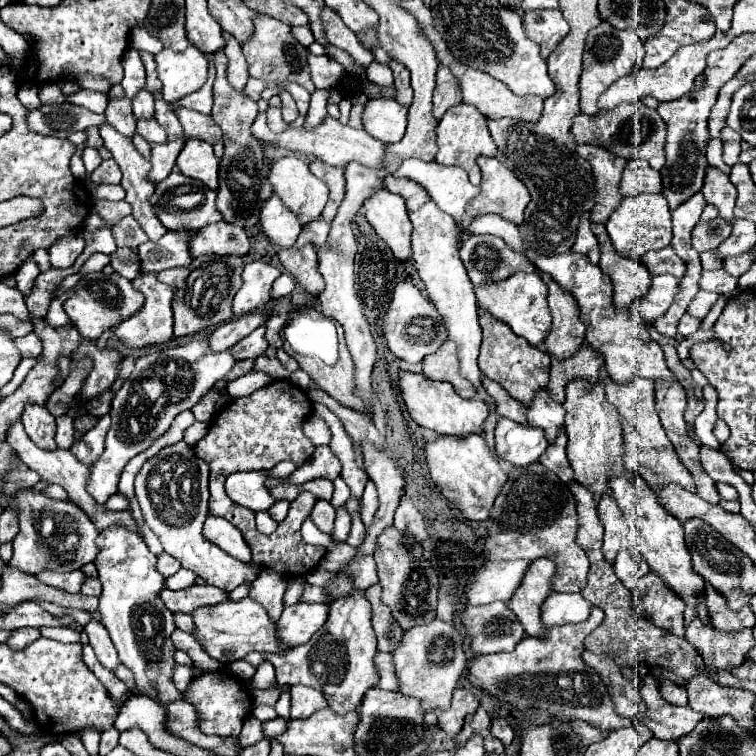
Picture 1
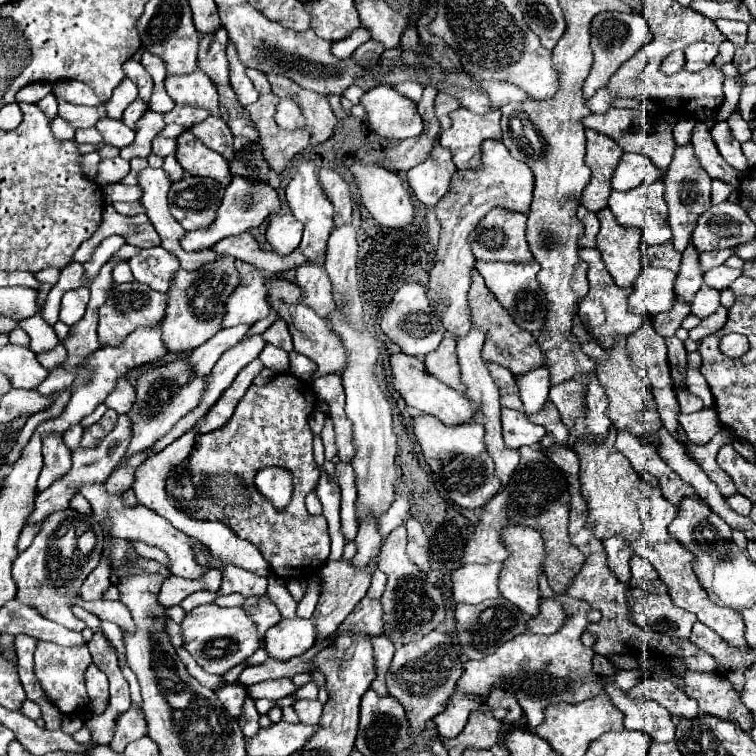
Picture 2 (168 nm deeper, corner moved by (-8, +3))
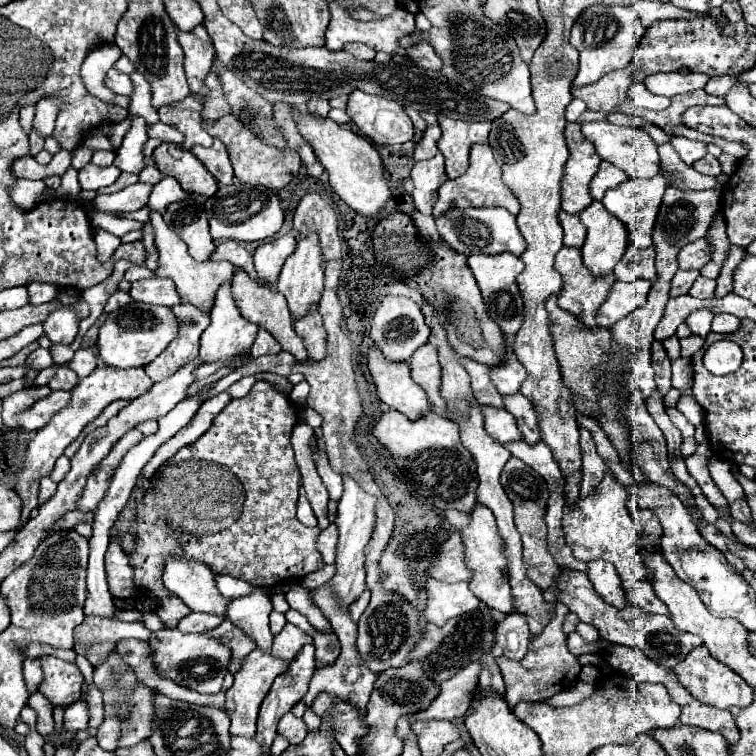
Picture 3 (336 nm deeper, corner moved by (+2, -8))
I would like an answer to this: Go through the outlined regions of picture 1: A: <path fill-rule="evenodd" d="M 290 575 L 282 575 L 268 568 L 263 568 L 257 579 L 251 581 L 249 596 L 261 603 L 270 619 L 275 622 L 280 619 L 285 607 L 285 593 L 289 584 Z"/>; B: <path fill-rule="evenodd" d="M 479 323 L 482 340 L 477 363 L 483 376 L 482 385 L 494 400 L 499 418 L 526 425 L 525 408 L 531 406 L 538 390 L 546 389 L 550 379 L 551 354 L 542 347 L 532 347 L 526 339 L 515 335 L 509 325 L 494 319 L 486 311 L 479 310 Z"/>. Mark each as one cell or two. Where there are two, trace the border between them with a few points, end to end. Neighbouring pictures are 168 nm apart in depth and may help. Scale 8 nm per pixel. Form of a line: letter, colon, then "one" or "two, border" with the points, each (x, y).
A: one
B: two, border (483, 377), (485, 376), (497, 382), (524, 408)

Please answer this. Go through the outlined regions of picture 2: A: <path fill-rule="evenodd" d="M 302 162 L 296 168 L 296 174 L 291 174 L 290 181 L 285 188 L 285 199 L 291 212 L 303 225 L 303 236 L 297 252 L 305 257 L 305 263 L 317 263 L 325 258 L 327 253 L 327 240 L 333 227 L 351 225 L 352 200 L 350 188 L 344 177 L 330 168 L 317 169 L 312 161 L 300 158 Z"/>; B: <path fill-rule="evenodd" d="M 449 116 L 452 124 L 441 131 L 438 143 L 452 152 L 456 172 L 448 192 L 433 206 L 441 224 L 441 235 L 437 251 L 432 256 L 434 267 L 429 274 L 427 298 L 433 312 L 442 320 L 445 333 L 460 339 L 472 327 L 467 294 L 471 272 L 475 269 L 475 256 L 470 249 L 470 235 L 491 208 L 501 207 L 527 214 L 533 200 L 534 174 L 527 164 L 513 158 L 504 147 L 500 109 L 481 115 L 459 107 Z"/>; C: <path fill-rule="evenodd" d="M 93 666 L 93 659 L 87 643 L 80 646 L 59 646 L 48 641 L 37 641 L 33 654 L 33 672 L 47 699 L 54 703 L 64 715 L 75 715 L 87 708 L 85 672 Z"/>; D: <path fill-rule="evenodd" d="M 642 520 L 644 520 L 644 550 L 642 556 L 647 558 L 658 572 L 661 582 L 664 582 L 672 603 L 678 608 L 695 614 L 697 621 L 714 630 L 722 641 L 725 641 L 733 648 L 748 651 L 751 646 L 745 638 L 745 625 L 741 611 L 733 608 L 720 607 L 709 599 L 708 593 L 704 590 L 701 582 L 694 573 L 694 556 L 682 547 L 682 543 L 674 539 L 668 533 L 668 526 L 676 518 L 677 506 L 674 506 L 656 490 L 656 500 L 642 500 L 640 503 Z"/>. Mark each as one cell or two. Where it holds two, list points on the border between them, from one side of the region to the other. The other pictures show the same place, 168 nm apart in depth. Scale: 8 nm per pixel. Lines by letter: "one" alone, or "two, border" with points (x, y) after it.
A: two, border (318, 170), (318, 182), (334, 210), (332, 216), (334, 226)
B: two, border (500, 140), (489, 138), (481, 144), (480, 162), (477, 167), (456, 169)
C: one
D: one

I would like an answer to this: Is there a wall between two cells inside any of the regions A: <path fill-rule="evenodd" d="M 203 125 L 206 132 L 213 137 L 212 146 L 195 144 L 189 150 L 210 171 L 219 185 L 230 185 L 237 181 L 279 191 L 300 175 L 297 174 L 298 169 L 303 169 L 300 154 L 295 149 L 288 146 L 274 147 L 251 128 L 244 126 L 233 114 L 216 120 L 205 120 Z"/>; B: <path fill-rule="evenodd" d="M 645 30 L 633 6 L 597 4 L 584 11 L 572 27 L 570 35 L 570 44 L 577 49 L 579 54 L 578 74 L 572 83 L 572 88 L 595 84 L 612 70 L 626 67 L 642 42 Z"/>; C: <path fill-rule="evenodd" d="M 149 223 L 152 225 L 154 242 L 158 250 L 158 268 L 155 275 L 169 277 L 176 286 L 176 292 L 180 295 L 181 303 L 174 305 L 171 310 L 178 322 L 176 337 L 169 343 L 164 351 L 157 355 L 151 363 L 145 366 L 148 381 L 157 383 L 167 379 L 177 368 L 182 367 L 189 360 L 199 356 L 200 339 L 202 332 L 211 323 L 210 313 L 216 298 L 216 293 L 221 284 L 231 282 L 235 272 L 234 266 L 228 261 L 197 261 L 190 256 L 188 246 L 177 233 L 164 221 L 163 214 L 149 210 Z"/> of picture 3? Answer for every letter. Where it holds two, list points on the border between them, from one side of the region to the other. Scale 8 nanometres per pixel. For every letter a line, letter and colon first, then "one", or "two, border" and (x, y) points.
A: two, border (213, 138), (217, 138), (225, 146), (234, 180)
B: one
C: two, border (181, 302), (190, 302), (202, 310), (209, 309)

